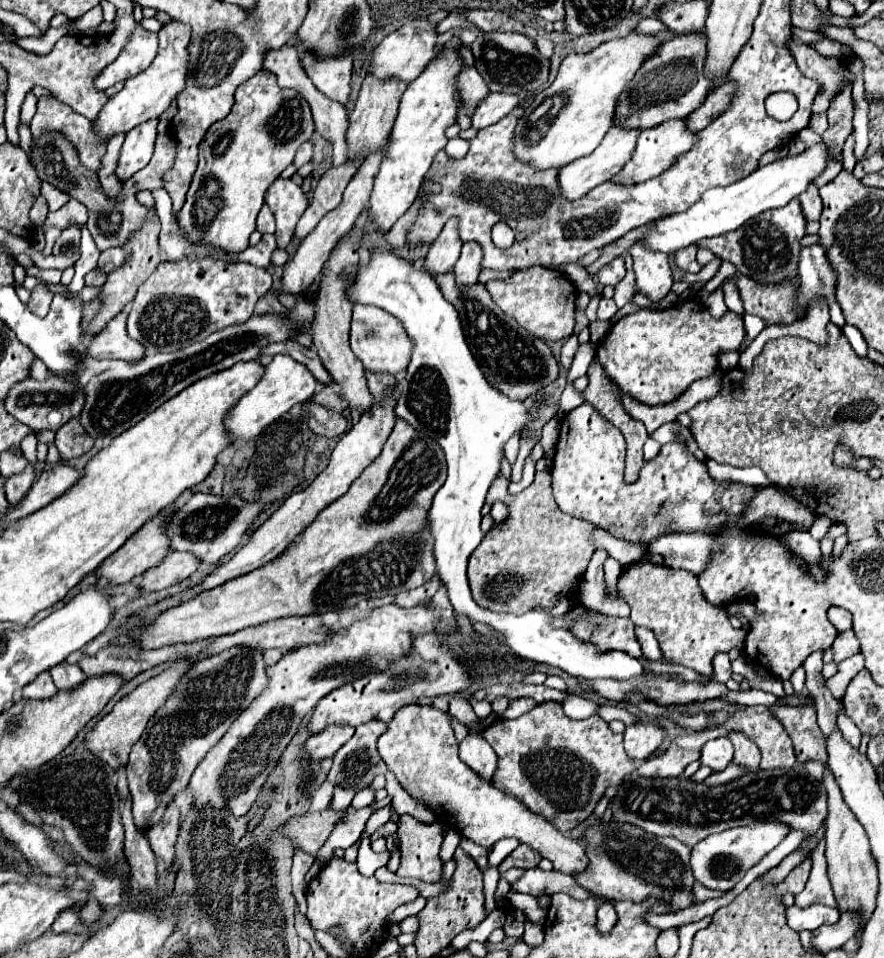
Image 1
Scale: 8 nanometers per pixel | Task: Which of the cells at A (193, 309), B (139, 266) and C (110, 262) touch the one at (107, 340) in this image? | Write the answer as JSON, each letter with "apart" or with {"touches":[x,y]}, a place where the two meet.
{"A":{"touches":[130,335]},"B":{"touches":[114,317]},"C":"apart"}

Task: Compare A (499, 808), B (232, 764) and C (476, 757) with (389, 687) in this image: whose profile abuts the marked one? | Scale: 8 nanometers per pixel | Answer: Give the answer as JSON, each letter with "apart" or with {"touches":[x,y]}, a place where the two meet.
{"A":{"touches":[404,705]},"B":{"touches":[375,671]},"C":"apart"}

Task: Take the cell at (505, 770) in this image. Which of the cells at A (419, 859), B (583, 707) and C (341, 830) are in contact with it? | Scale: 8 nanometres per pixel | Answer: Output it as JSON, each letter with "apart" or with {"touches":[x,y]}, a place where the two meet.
{"A":"apart","B":{"touches":[573,718]},"C":"apart"}

